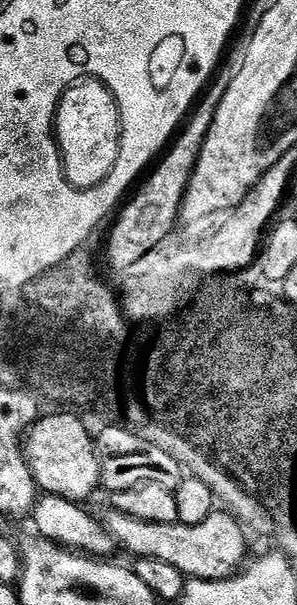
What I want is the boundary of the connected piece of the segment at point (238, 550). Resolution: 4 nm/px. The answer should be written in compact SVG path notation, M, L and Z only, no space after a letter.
M113 507L106 511L101 516L101 523L120 549L133 552L137 558L151 557L168 563L192 580L228 580L244 567L248 559L248 533L226 510L212 511L200 524L149 524L135 520L129 514L121 514Z

